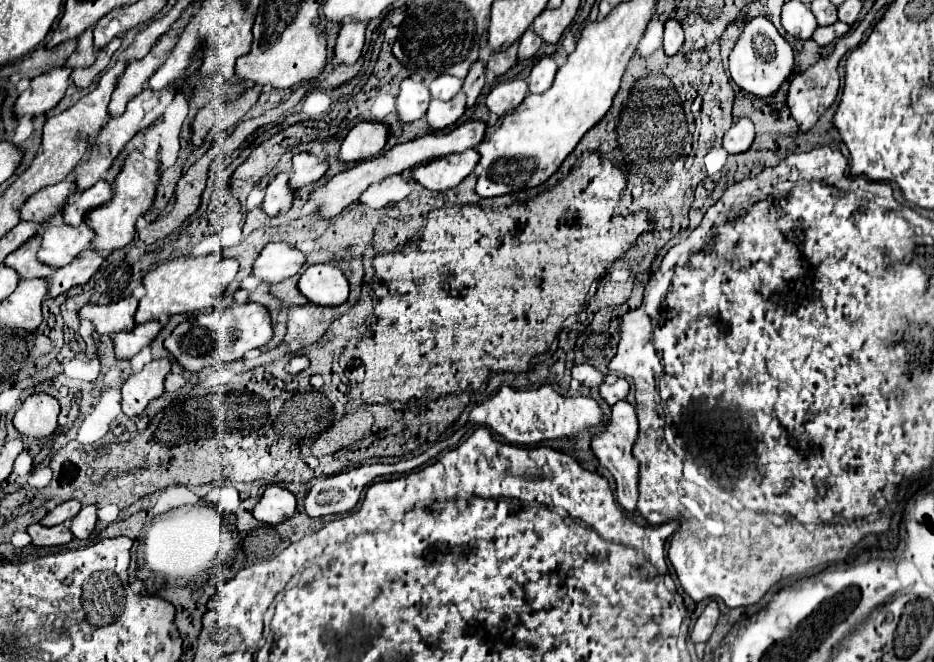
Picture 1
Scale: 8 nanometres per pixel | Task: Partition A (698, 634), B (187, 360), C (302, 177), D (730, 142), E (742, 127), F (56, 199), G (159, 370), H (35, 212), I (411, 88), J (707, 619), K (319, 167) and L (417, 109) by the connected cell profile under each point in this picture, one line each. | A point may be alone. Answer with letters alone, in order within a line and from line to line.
A J
B
C K
D E
F H
G
I L

